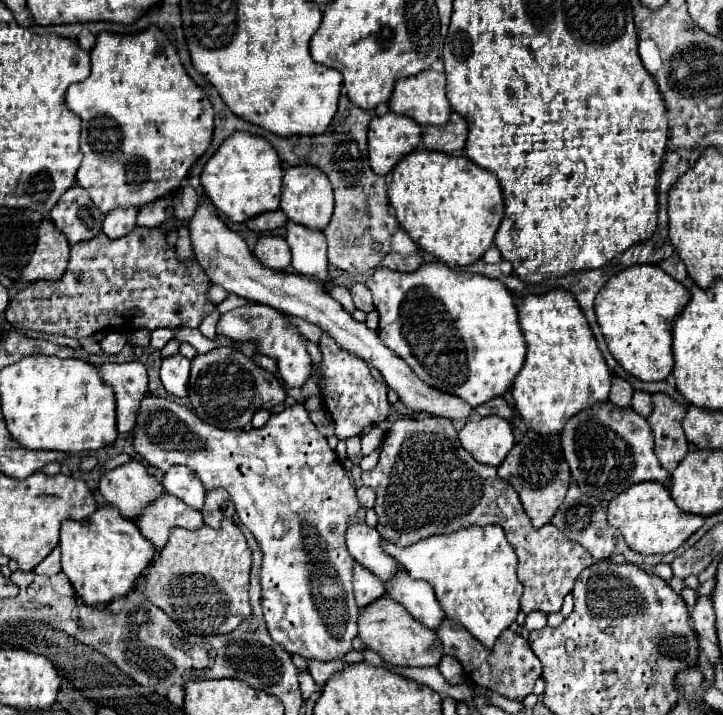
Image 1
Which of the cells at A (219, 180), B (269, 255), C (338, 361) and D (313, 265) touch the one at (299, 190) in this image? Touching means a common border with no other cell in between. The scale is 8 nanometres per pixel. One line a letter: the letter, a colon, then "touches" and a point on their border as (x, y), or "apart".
A: touches (281, 189)
B: apart
C: apart
D: touches (303, 225)

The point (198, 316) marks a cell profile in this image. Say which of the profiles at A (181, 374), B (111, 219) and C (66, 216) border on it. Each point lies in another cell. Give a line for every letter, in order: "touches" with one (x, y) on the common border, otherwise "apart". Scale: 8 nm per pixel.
A: apart
B: touches (120, 236)
C: touches (87, 240)

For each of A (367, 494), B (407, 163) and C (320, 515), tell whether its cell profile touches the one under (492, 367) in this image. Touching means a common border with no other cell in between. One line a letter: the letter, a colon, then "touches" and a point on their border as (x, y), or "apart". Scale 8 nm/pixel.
A: apart
B: touches (449, 266)
C: apart

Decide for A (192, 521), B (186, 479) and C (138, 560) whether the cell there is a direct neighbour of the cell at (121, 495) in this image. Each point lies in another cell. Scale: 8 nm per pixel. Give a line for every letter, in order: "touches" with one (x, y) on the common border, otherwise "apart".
A: touches (149, 505)
B: touches (163, 486)
C: touches (119, 513)

